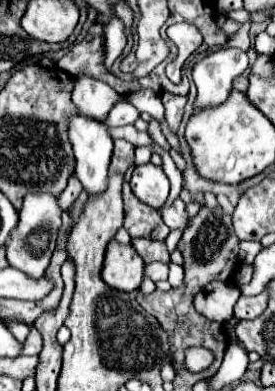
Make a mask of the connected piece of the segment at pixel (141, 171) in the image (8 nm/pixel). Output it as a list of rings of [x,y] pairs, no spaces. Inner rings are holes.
[[[153,163],[139,165],[133,169],[131,189],[141,203],[153,209],[161,209],[169,195],[169,179],[163,173],[163,169],[155,167]]]

